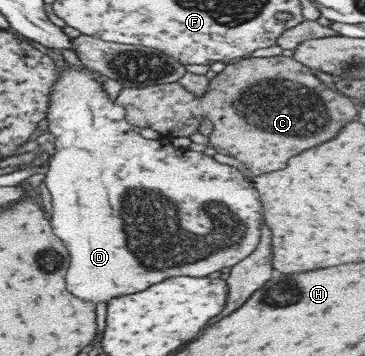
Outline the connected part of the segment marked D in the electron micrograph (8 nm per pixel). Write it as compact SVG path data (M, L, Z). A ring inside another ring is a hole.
M55 64L55 69L57 69L57 80L51 86L51 92L47 96L45 114L46 130L54 136L52 144L55 152L47 157L48 166L47 172L44 174L42 189L44 194L51 197L51 210L47 217L51 218L53 234L63 242L63 246L67 248L67 254L69 254L69 268L67 268L67 274L65 274L65 286L67 286L67 292L71 296L75 296L83 302L101 304L101 302L108 302L111 298L141 292L147 286L157 284L157 282L161 282L165 278L171 278L171 276L206 277L222 268L230 268L251 255L251 252L255 250L255 244L259 242L259 236L261 236L259 228L261 228L261 222L263 222L263 204L259 202L259 194L253 188L251 179L243 178L243 175L237 169L220 164L213 157L207 156L201 151L175 148L167 140L161 141L141 137L138 132L131 130L130 123L125 119L123 106L117 106L114 101L108 98L101 83L97 82L88 70L71 64L67 64L67 67L59 67Z

